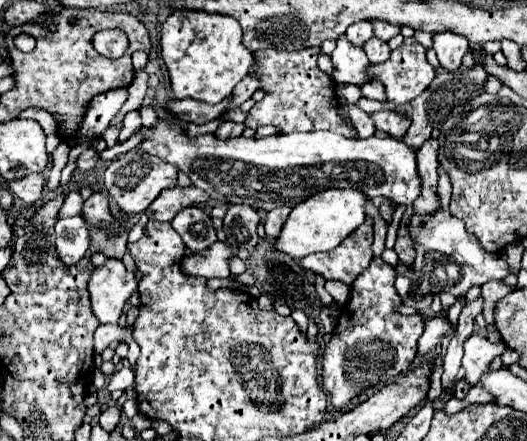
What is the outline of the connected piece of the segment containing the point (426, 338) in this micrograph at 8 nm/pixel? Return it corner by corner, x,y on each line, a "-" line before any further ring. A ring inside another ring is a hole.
426,318
426,328
422,338
418,340
418,352
420,354
428,354
436,348
436,344
440,342
440,338
444,338
444,334
448,334
452,330
452,324
448,318
444,320
434,320
434,318

